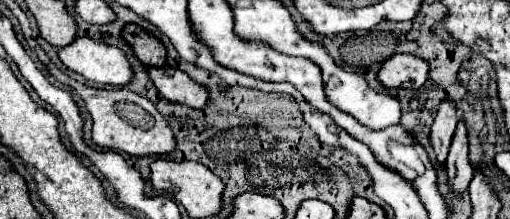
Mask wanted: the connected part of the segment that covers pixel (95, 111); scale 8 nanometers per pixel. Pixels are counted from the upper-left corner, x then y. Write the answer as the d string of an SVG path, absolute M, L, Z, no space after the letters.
M85 85L85 91L79 91L85 95L85 107L93 119L91 139L97 147L113 149L113 151L125 151L129 155L163 155L171 153L175 149L175 137L169 129L167 121L159 115L155 105L141 97L127 87L123 89L93 89Z

